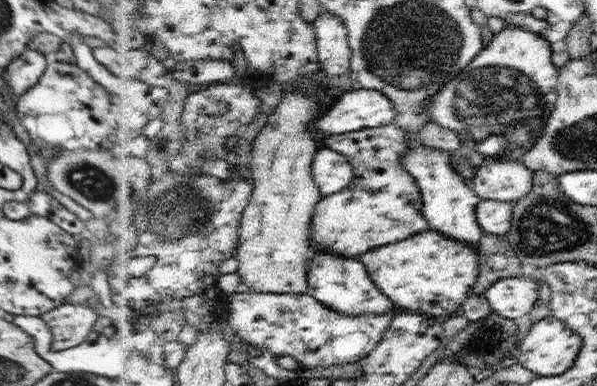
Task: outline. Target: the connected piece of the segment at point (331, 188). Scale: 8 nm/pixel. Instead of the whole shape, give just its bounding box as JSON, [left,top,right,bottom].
[313,147,355,196]

